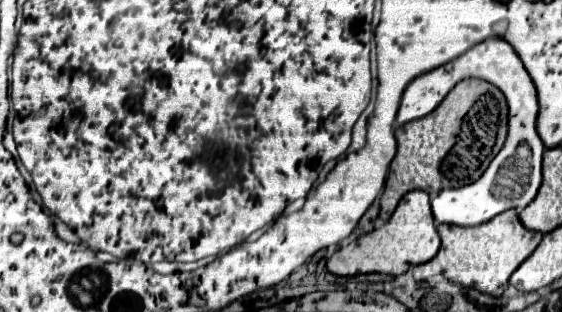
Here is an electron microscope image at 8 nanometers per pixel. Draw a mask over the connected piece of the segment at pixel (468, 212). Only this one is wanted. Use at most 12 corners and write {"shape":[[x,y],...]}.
{"shape":[[504,38],[416,76],[398,126],[464,78],[508,100],[508,138],[472,184],[430,200],[442,224],[524,210],[542,182],[536,86]]}

